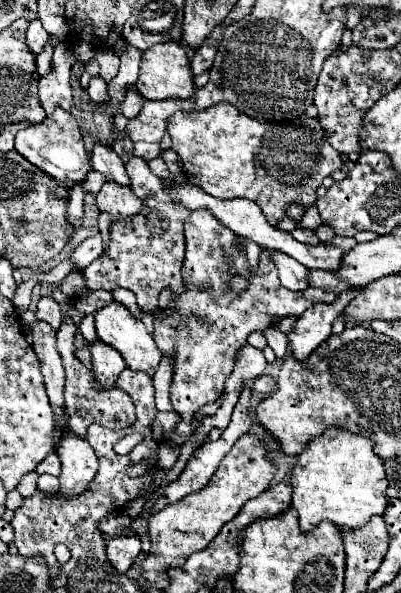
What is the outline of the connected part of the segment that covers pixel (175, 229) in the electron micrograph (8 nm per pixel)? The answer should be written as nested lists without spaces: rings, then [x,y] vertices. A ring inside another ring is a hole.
[[[131,156],[125,164],[127,174],[131,176],[131,190],[141,198],[143,206],[135,216],[127,220],[115,220],[109,228],[109,248],[101,258],[89,264],[83,272],[87,288],[91,290],[117,290],[127,288],[137,296],[137,304],[145,314],[155,316],[159,306],[159,294],[163,288],[169,288],[173,294],[183,294],[187,284],[181,276],[181,266],[185,260],[185,236],[183,222],[191,214],[187,208],[171,198],[165,192],[170,181],[154,175],[145,160]]]

